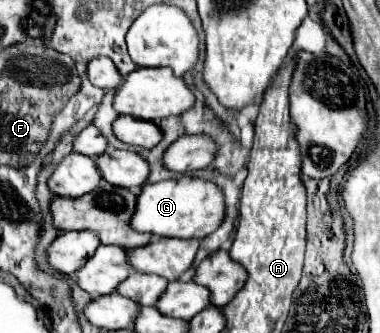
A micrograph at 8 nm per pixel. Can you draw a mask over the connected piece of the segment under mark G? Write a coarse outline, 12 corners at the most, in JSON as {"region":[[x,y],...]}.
{"region":[[213,181],[143,185],[131,225],[203,239],[223,223]]}

